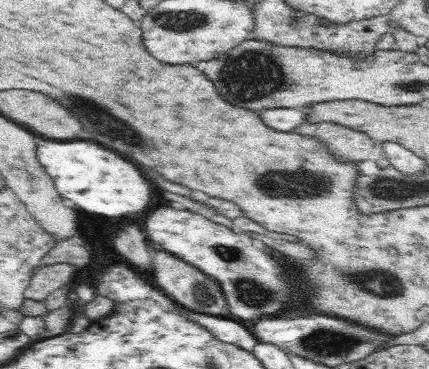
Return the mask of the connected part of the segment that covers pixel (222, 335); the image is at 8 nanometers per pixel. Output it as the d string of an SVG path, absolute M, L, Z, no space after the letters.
M179 309L181 313L185 313L191 321L199 323L201 327L211 331L219 341L239 346L241 349L247 349L249 352L253 349L253 345L257 345L257 338L251 335L251 331L247 331L243 325L231 321L231 319L221 319L221 317L211 317L211 315L199 315L187 309Z

